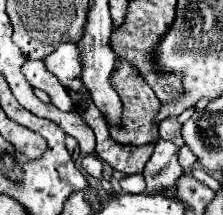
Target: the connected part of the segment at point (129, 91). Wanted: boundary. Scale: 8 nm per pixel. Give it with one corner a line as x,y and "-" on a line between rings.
118,59
118,69
112,73
110,77
112,85
116,87
116,91
122,97
124,103
124,131
110,127
110,135
118,141
118,143
132,143
132,145
146,145
146,143
156,143
158,141
158,127
152,125
152,119
156,115
156,111
160,109
160,101
154,95
154,91
150,89
150,85
142,79
142,75
138,73
136,67
132,67
128,61

